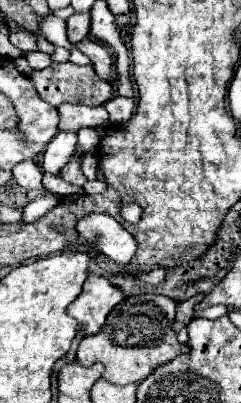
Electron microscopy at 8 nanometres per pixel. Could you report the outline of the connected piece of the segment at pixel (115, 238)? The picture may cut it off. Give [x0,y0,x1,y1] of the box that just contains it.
[77,214,137,266]

